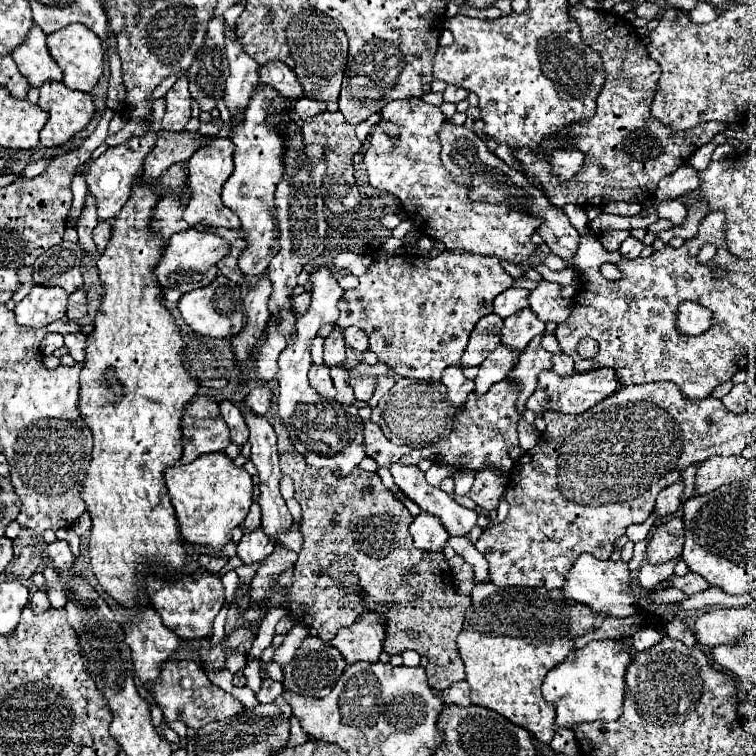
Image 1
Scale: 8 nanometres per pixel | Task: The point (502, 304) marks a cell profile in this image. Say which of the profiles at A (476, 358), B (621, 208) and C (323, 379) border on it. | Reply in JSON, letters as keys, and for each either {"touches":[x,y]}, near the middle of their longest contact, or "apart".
{"A":{"touches":[497,315]},"B":"apart","C":"apart"}

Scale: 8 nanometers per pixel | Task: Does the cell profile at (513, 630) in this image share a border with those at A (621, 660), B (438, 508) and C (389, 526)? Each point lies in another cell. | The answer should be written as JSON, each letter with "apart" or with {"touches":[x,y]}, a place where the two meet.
{"A":{"touches":[542,684]},"B":"apart","C":{"touches":[458,634]}}

